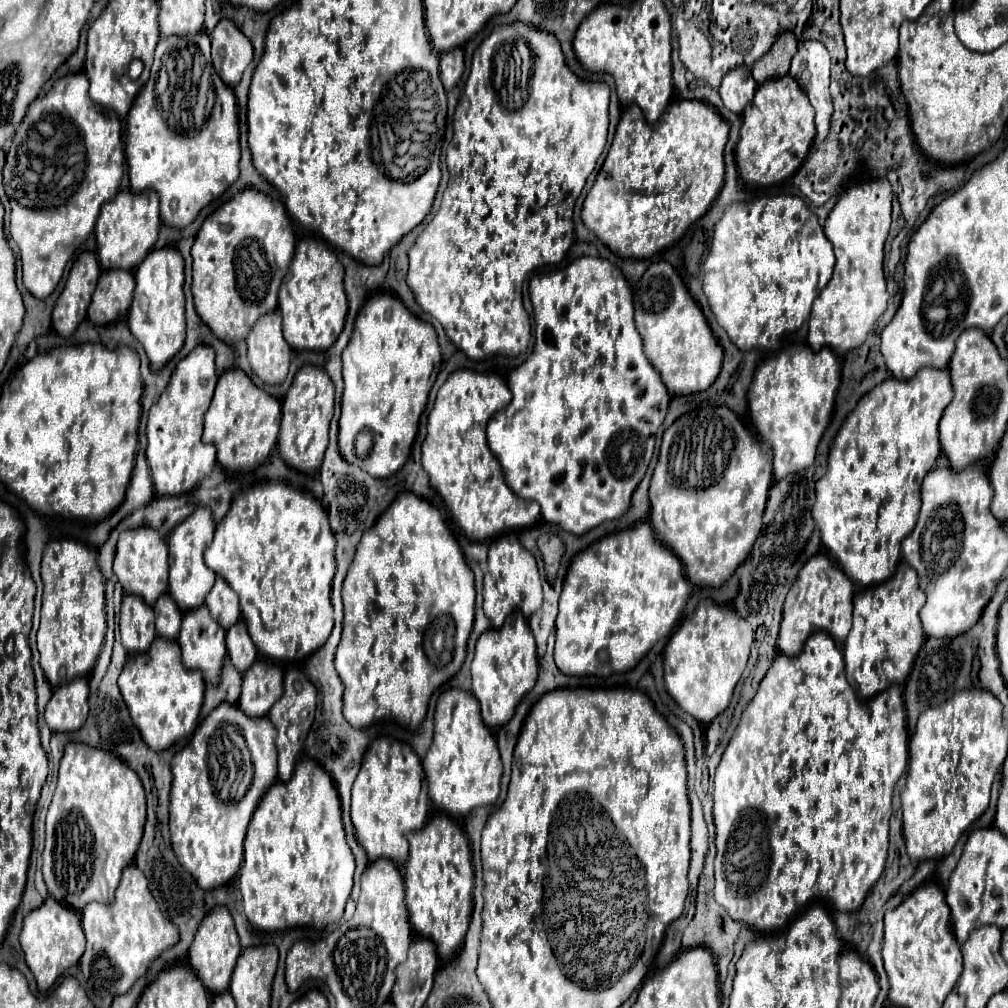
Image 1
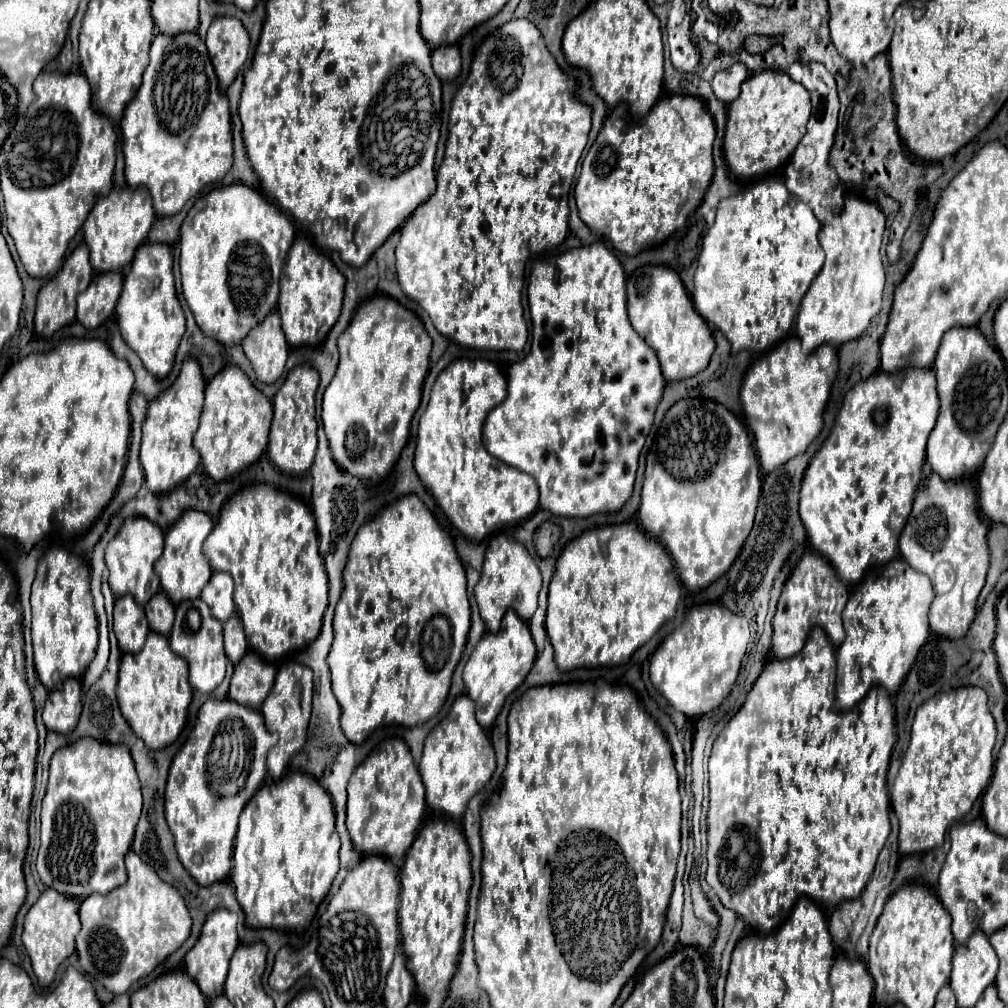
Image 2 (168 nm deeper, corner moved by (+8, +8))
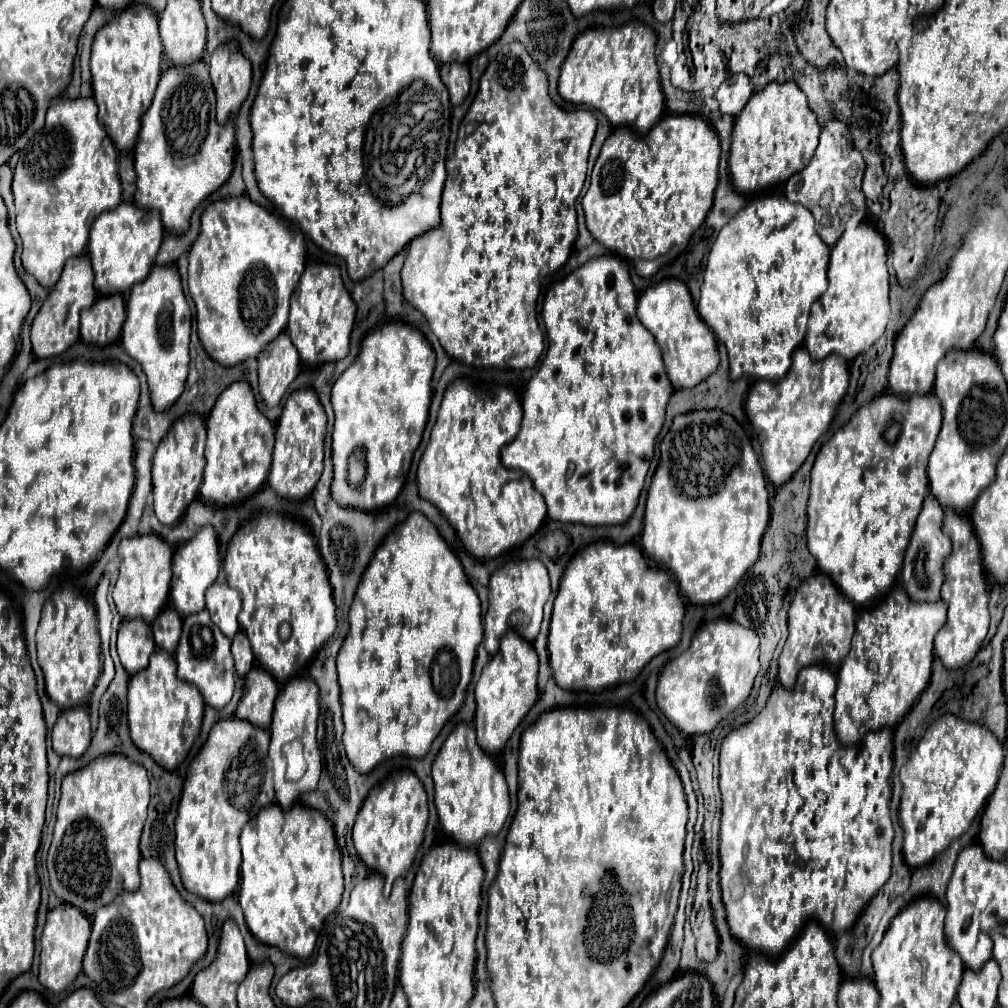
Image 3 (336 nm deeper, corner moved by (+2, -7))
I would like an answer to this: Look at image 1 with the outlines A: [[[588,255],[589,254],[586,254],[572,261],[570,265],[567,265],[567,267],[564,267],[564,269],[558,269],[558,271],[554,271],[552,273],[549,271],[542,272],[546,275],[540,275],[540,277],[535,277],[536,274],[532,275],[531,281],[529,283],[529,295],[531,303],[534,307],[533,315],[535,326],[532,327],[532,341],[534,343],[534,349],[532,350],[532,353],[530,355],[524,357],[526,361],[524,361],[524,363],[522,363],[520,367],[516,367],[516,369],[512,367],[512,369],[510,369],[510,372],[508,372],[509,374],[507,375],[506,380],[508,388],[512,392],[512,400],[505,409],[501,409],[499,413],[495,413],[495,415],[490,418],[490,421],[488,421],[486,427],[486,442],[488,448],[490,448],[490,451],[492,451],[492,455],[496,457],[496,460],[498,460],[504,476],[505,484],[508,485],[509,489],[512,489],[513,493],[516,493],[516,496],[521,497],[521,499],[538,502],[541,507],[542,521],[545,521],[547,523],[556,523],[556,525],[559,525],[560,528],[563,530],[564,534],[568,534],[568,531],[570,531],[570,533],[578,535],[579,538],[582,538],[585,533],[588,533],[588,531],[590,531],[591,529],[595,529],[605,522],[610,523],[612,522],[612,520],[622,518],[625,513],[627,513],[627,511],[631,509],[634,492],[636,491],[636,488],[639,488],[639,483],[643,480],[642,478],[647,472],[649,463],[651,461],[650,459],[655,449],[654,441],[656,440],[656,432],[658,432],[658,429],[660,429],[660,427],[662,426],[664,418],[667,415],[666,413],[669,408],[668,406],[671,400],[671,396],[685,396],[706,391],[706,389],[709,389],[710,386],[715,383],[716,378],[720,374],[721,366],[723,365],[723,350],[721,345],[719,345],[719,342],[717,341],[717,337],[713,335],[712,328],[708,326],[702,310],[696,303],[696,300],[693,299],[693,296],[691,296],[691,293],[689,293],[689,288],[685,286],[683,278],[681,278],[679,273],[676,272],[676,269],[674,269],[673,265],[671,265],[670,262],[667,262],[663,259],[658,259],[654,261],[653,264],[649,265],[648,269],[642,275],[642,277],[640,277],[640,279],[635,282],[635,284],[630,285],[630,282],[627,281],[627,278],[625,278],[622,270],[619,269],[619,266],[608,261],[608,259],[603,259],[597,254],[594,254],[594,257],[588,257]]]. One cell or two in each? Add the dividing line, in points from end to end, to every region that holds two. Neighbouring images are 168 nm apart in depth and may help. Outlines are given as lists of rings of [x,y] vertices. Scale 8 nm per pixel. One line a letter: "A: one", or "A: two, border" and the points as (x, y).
A: two, border (632, 285), (633, 321), (635, 329), (641, 337), (643, 353), (671, 395)

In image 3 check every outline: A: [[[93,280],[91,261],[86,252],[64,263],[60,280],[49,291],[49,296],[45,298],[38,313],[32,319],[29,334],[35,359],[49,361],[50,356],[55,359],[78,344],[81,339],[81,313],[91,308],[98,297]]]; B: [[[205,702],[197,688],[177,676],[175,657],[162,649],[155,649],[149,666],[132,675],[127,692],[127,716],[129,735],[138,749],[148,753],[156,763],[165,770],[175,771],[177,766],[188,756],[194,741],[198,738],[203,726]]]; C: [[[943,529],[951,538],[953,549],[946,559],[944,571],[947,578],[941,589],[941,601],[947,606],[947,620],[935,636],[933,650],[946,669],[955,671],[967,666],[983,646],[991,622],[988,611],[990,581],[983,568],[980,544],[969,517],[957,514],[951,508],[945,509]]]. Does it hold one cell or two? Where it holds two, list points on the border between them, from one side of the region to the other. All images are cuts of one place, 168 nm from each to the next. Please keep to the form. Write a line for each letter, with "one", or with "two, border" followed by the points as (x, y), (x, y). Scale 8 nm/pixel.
A: one
B: one
C: one

